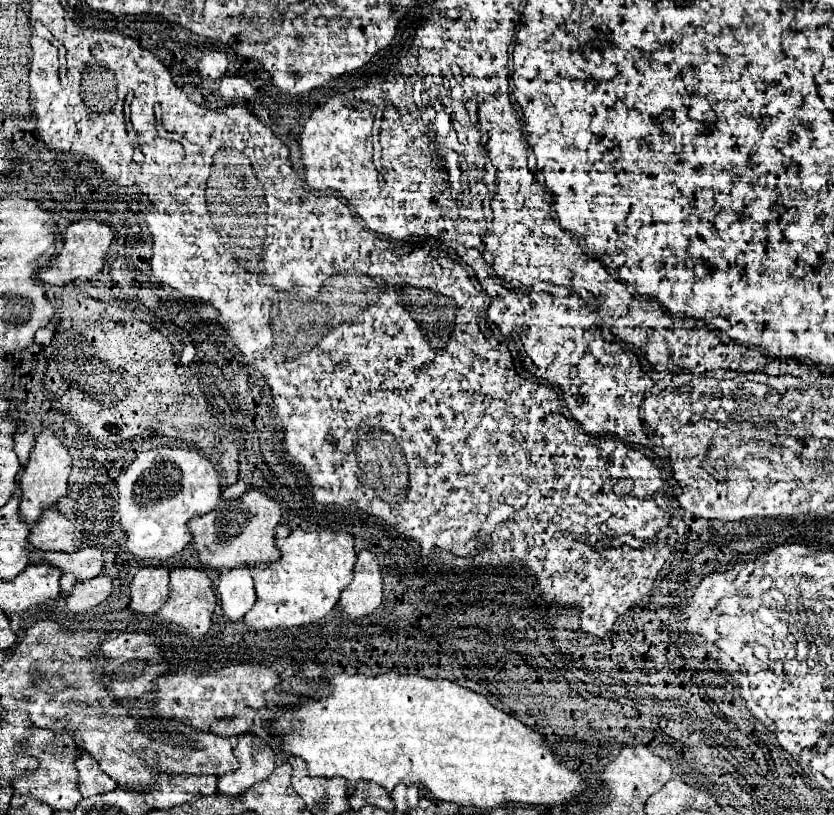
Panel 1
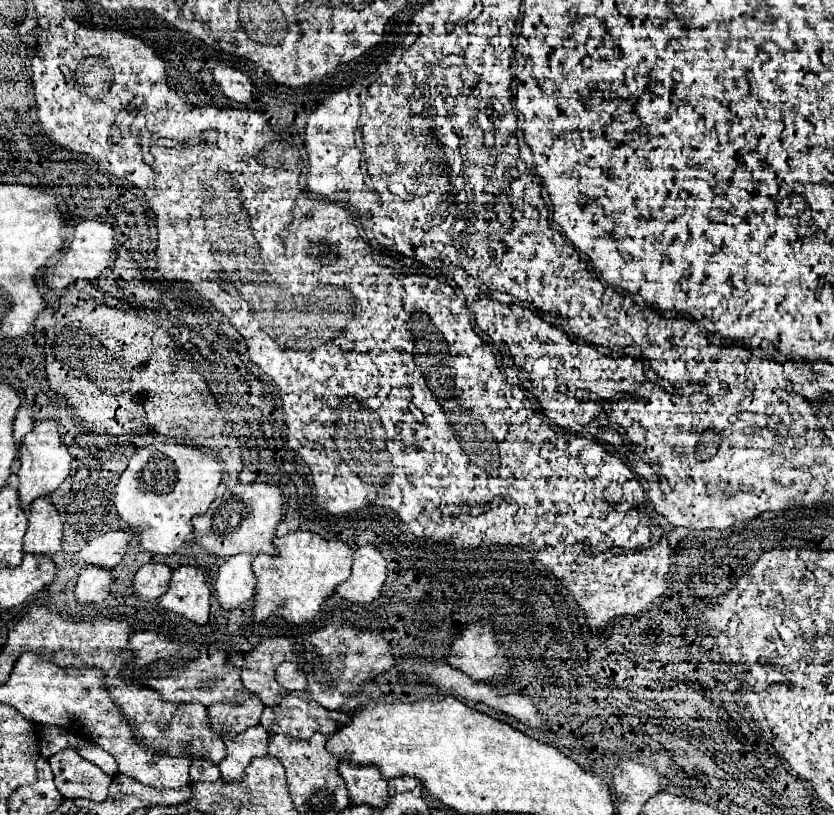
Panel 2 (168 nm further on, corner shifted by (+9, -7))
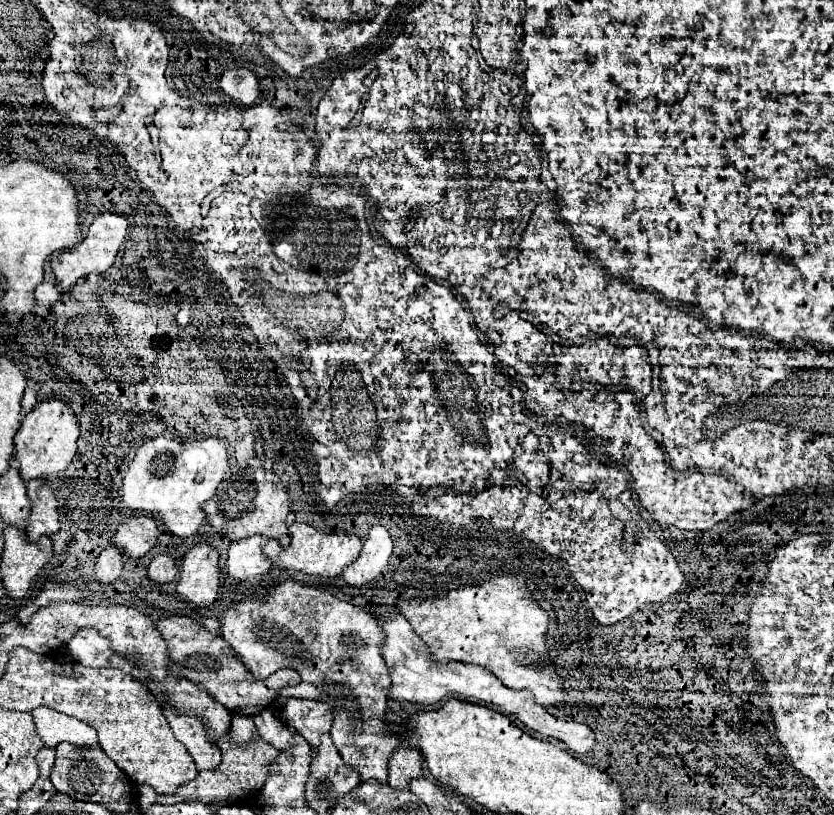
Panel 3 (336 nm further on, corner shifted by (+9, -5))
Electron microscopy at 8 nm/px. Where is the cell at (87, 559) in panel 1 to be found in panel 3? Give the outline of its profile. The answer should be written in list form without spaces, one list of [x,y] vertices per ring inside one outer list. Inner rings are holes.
[[[142,515],[122,523],[110,543],[118,545],[124,557],[142,557],[156,545],[158,535],[160,535],[160,529],[156,521]]]

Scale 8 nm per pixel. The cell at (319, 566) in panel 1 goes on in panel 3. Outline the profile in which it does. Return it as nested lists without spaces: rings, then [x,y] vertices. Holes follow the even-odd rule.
[[[292,523],[288,531],[290,531],[290,545],[286,549],[282,549],[276,541],[268,541],[264,545],[266,559],[270,559],[272,565],[278,569],[294,569],[306,575],[316,575],[316,577],[338,577],[342,575],[344,567],[352,565],[358,559],[362,551],[362,541],[350,533],[328,535],[322,531],[316,531],[314,527],[306,523]]]

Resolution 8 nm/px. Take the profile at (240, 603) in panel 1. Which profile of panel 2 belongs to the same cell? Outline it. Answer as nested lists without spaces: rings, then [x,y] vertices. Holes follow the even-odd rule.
[[[238,553],[228,557],[218,571],[216,591],[222,607],[232,609],[246,603],[254,595],[256,575],[252,573],[252,555]]]

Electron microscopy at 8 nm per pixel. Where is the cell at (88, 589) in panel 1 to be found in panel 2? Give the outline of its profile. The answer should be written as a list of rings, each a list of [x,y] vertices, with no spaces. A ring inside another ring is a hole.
[[[86,565],[86,569],[80,573],[76,583],[76,599],[82,601],[102,601],[112,587],[112,573],[110,569],[102,569],[98,565]]]

